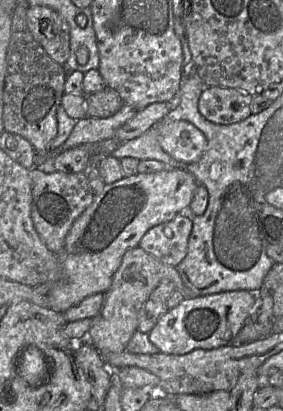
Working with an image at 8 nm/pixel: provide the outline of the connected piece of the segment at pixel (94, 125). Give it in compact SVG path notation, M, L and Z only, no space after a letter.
M124 104L114 115L107 118L85 117L77 120L68 139L62 144L62 151L82 144L95 143L113 138L115 132L132 119L137 110Z

